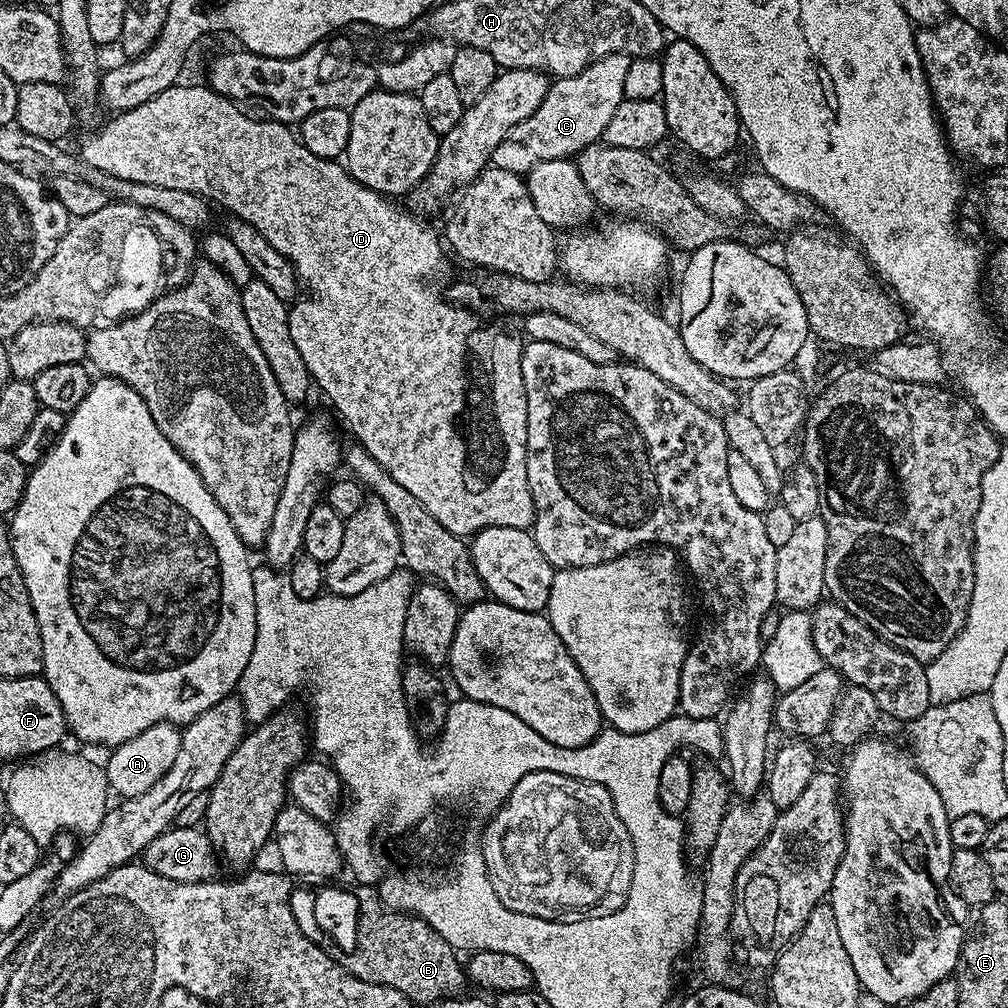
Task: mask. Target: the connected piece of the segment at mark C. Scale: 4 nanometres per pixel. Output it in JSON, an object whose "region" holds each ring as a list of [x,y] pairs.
{"region":[[[624,53],[607,55],[578,75],[557,77],[548,87],[538,110],[523,120],[498,144],[491,165],[521,176],[541,162],[575,157],[604,135],[611,115],[624,100],[626,75],[631,57]]]}

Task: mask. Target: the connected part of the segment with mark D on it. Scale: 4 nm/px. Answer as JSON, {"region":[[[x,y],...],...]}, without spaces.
{"region":[[[177,82],[171,88],[162,90],[162,94],[150,98],[150,102],[142,102],[142,106],[134,106],[134,110],[113,115],[110,118],[112,120],[81,142],[79,157],[90,166],[118,178],[189,191],[204,197],[213,205],[221,204],[225,213],[250,222],[250,226],[254,226],[254,230],[258,230],[258,234],[262,234],[262,238],[266,238],[266,242],[270,242],[270,246],[274,246],[278,254],[282,254],[293,264],[299,283],[303,287],[305,284],[312,291],[312,296],[301,295],[289,307],[290,335],[306,362],[315,387],[320,387],[328,395],[337,414],[356,435],[355,443],[368,451],[388,471],[390,478],[394,478],[394,482],[399,482],[403,488],[410,490],[410,494],[414,494],[414,498],[418,498],[418,502],[422,502],[422,506],[426,506],[426,510],[430,510],[430,514],[434,514],[434,518],[438,518],[438,522],[442,522],[442,526],[446,526],[446,530],[450,530],[455,536],[468,538],[490,526],[531,529],[536,511],[534,498],[530,494],[530,482],[526,478],[526,386],[522,382],[525,341],[521,333],[517,329],[516,333],[512,328],[503,328],[500,324],[483,324],[476,317],[479,315],[475,311],[449,302],[446,296],[444,301],[444,296],[440,293],[440,279],[443,278],[448,264],[444,261],[446,248],[442,243],[441,233],[439,236],[430,225],[423,224],[414,213],[399,208],[396,205],[399,203],[393,202],[389,197],[381,196],[359,184],[343,163],[312,154],[289,125],[249,114],[241,105],[232,103],[212,88],[200,84]]]}

